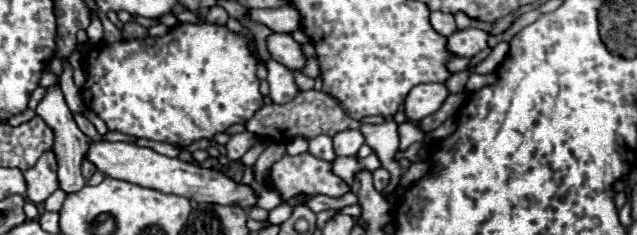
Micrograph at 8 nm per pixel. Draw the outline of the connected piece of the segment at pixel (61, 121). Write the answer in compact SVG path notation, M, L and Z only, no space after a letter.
M58 83L50 85L46 89L46 95L42 97L42 101L36 107L36 113L48 123L50 129L54 129L54 135L56 135L54 149L56 149L56 157L58 157L58 183L60 183L60 189L64 193L76 193L76 191L80 191L86 185L86 181L84 181L84 177L80 173L80 165L82 165L82 159L84 159L86 149L90 145L90 139L78 129L78 125L76 125L70 109L68 109L68 105L64 101L64 95L62 95L62 89L60 89Z

